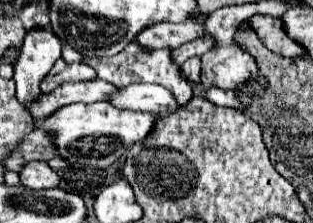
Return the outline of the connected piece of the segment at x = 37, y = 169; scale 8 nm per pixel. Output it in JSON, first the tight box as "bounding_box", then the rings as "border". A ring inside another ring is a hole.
{"bounding_box":[19,161,59,189],"border":[[[29,161],[19,171],[21,185],[27,189],[51,189],[59,185],[59,175],[43,161]]]}

